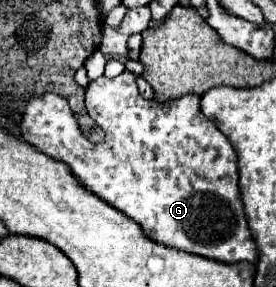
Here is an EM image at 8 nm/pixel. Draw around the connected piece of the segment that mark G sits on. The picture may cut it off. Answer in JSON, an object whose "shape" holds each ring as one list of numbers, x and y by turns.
{"shape":[[124,71,114,79,98,77,88,85,86,111,104,129,106,139,102,143,92,143,84,137,68,101,56,93,28,99,20,123,22,139,40,153,68,165,84,189,134,219,152,241,222,263,256,263,256,245,248,233,238,191,238,157,230,147,230,141,208,117,204,117,204,113,200,113,198,95,182,95,166,103,148,101,138,91,136,75]]}

